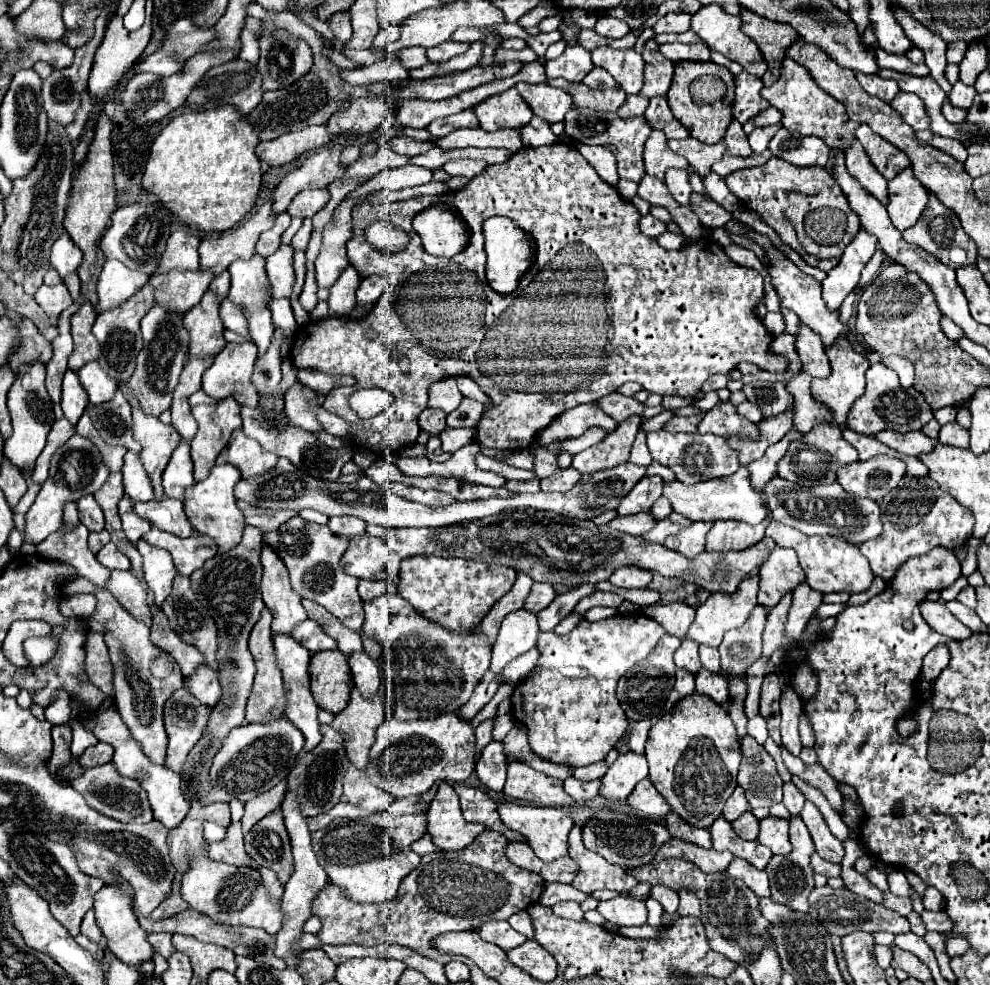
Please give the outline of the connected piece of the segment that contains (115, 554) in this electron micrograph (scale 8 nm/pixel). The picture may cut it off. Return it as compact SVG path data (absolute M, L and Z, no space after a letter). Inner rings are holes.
M113 542L105 544L99 552L97 552L97 560L109 568L109 570L129 570L131 564L129 564L129 558L125 554L121 554Z

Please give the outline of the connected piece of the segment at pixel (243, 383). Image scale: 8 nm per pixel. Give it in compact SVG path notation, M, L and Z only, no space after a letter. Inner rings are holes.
M245 340L241 344L229 342L225 346L225 350L221 350L221 354L217 354L213 364L205 370L205 374L203 374L203 390L209 396L213 396L215 400L223 400L227 396L233 396L241 406L255 408L257 400L259 400L259 394L257 394L255 386L251 384L255 358L257 358L257 346L251 340Z

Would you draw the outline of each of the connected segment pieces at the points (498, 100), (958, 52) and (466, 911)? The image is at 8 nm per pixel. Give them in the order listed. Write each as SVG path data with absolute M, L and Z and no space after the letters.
M515 88L487 98L473 110L479 118L479 126L485 132L495 132L501 128L521 130L533 118L533 110L529 108L529 104L525 104Z
M957 40L957 42L951 42L949 48L947 48L947 62L953 62L953 64L959 64L963 60L967 52L967 42L963 40Z
M485 830L473 846L461 852L439 852L425 854L421 866L413 870L401 884L399 896L383 904L357 904L343 896L337 884L327 882L313 900L313 914L321 920L319 940L323 944L361 944L377 946L383 942L407 946L431 960L447 964L451 960L461 960L461 956L451 956L433 946L433 938L445 932L477 930L489 920L509 920L511 914L521 912L539 902L543 892L543 878L529 870L513 866L505 856L505 846L509 840L503 834Z

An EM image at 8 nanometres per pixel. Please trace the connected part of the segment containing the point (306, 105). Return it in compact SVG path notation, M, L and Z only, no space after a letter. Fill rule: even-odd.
M257 2L247 6L247 14L255 16L259 20L271 20L277 26L281 26L283 30L287 30L289 34L301 36L313 50L313 58L315 64L311 68L309 74L305 74L301 80L297 80L295 84L291 84L287 90L273 90L273 92L265 92L263 100L251 110L249 116L245 116L245 120L257 130L259 140L273 140L285 132L293 132L293 130L303 130L305 126L311 124L327 124L327 120L339 112L345 110L349 106L349 100L353 100L359 94L359 88L353 84L347 84L341 76L337 76L337 66L331 64L327 58L323 58L323 38L309 26L305 26L301 20L297 20L295 14L291 12L267 12L263 6L259 6Z

